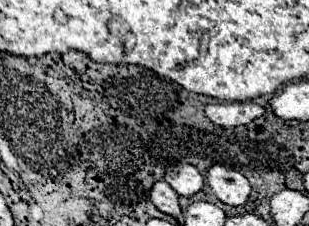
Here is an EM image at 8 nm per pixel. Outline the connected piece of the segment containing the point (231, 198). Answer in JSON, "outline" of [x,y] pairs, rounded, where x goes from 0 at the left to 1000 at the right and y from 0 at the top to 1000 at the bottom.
{"outline":[[[689,730],[670,757],[670,801],[683,845],[728,898],[728,907],[793,907],[812,819],[799,783],[786,783],[773,757],[735,748],[722,730]]]}

